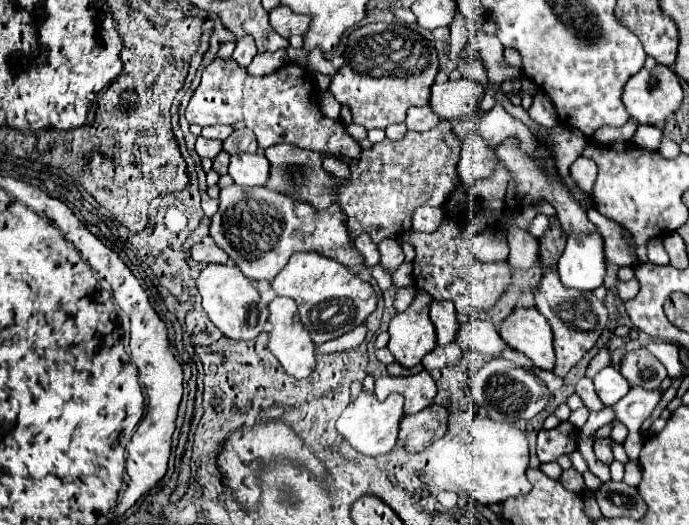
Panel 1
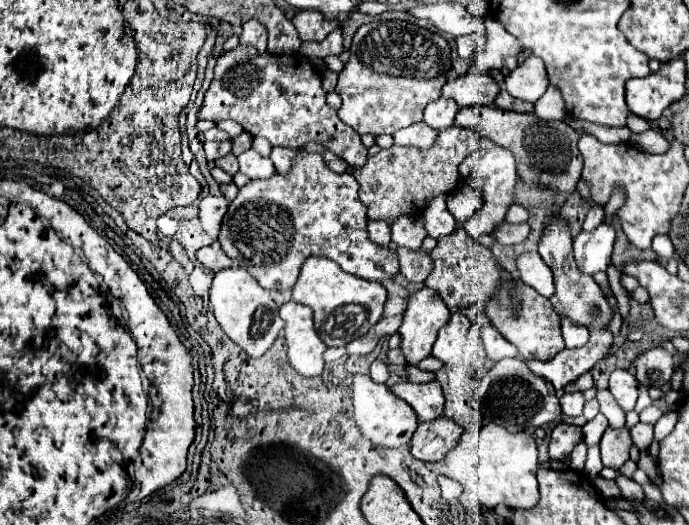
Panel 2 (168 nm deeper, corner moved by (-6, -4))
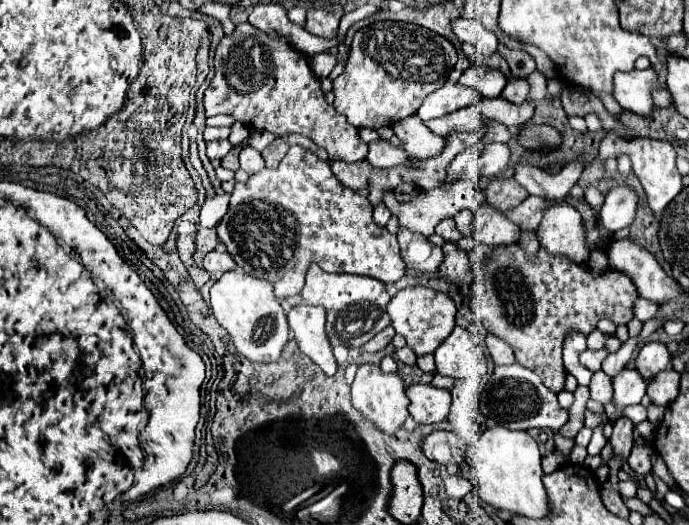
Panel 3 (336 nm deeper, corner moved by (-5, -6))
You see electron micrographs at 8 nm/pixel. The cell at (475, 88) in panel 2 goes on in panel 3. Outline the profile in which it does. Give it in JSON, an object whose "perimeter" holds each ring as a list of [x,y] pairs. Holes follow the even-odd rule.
{"perimeter":[[[473,64],[469,70],[461,74],[459,84],[477,90],[479,98],[499,98],[507,84],[507,78],[495,68]]]}

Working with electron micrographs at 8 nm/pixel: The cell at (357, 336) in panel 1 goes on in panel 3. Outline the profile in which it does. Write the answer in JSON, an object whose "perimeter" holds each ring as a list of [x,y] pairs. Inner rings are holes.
{"perimeter":[[[387,326],[387,328],[381,330],[379,334],[375,334],[363,348],[365,348],[365,352],[379,352],[379,350],[383,350],[383,348],[391,342],[393,336],[395,336],[393,326]]]}

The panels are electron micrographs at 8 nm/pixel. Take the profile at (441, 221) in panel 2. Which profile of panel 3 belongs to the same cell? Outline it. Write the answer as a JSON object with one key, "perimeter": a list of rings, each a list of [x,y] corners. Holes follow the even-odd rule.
{"perimeter":[[[451,218],[441,220],[441,222],[435,226],[435,234],[439,234],[439,236],[445,238],[445,240],[451,240],[451,242],[457,242],[459,238],[463,238],[463,236],[459,234],[459,230],[455,230],[455,222],[453,222]]]}

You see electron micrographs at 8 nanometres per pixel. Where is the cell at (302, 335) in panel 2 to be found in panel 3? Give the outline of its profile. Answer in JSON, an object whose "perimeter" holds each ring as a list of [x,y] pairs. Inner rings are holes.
{"perimeter":[[[299,304],[289,310],[287,320],[301,352],[309,356],[313,364],[317,364],[327,376],[333,376],[337,370],[337,362],[325,334],[325,310],[321,306],[315,308]]]}

